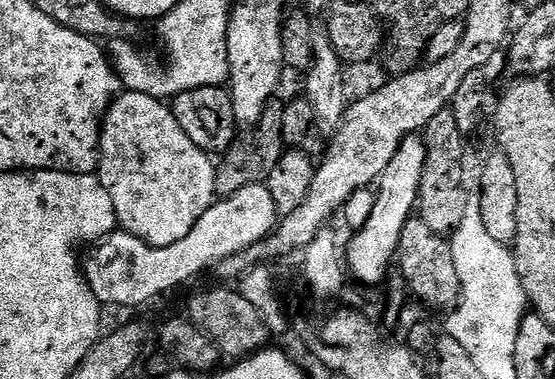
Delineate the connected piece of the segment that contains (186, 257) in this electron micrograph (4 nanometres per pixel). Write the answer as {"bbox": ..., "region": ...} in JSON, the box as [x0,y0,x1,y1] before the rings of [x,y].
{"bbox":[83,184,279,307],"region":[[[268,184],[242,185],[234,190],[230,197],[214,200],[212,207],[203,211],[203,219],[191,227],[191,235],[179,239],[179,243],[171,243],[171,247],[148,245],[124,231],[102,237],[83,257],[83,272],[95,299],[105,307],[145,305],[187,284],[204,269],[212,270],[223,259],[264,241],[279,224],[275,199],[271,199]]]}

